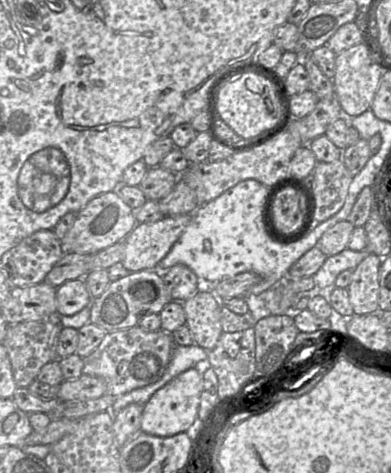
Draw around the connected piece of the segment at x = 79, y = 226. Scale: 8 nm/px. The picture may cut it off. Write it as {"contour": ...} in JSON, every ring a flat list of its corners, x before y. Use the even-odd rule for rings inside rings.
{"contour":[[111,191,94,197,76,214,74,223,61,240,63,253,94,255,124,240,137,224,135,211,122,200,118,191]]}

